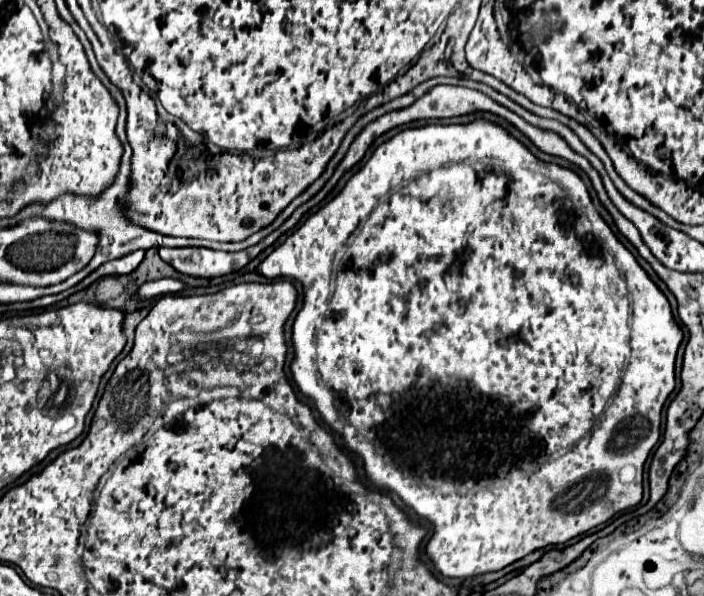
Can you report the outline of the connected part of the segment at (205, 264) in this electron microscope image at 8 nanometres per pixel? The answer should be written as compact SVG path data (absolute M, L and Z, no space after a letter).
M311 199L311 201L303 203L279 229L275 229L271 235L267 235L265 239L261 239L257 245L247 247L247 249L237 251L237 253L225 253L225 251L213 251L213 249L159 249L159 255L161 255L161 259L163 259L165 263L169 263L171 267L175 267L175 269L177 269L179 273L183 273L183 275L191 275L191 277L221 277L221 275L227 275L227 273L233 273L233 271L245 267L253 257L257 257L257 253L261 253L265 247L269 247L271 243L275 243L275 239L277 239L281 233L285 233L287 229L291 229L291 227L301 219L301 215L303 215L305 211L309 211L311 207L315 207L315 205L317 205L317 199Z

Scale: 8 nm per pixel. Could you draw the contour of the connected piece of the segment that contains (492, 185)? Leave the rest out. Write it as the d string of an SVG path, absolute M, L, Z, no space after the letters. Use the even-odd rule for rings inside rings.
M475 119L463 125L431 123L425 127L399 131L371 153L369 161L347 181L347 185L331 199L331 203L309 215L305 223L293 231L293 235L289 235L269 257L265 257L257 271L268 279L295 277L303 285L303 309L295 317L291 335L295 353L291 361L293 381L303 395L313 399L323 421L341 435L345 447L359 455L369 483L377 489L397 493L399 499L419 519L433 525L433 535L425 545L425 553L443 577L467 579L489 571L501 571L531 551L565 543L571 537L587 533L599 523L609 521L615 513L635 507L641 501L643 465L661 435L663 403L675 389L675 359L683 341L683 331L672 315L667 297L595 211L580 176L571 169L539 161L505 127L487 119ZM357 225L361 225L361 229L345 251L349 259L345 259L347 263L339 263L333 279L333 257L347 241L347 237L357 229Z

